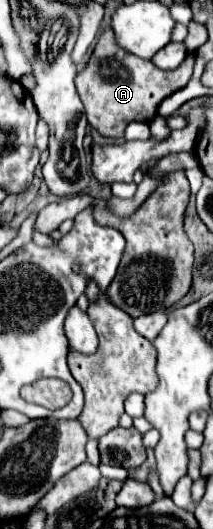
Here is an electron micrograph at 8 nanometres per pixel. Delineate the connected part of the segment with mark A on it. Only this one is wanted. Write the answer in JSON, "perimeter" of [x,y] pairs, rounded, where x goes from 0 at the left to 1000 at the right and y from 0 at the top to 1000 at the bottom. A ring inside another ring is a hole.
{"perimeter":[[[493,55],[427,100],[427,112],[408,119],[408,127],[362,142],[352,157],[362,157],[362,172],[371,183],[399,198],[399,214],[418,225],[418,236],[484,259],[521,259],[521,263],[568,263],[587,255],[587,240],[615,229],[709,229],[737,217],[737,202],[746,195],[793,183],[803,176],[822,176],[831,168],[859,168],[887,149],[906,142],[906,104],[887,104],[822,134],[756,134],[746,127],[728,127],[709,115],[671,115],[577,93],[559,93],[531,78],[531,62],[521,55]]]}

